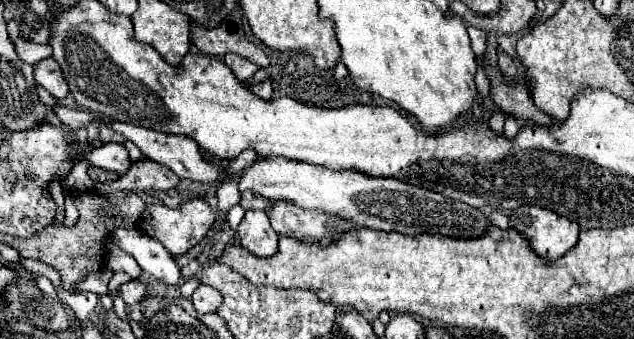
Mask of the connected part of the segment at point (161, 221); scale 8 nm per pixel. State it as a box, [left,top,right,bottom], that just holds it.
[140,198,216,256]

